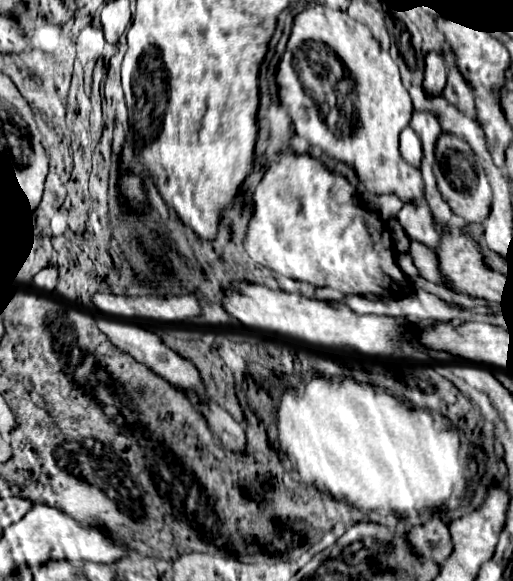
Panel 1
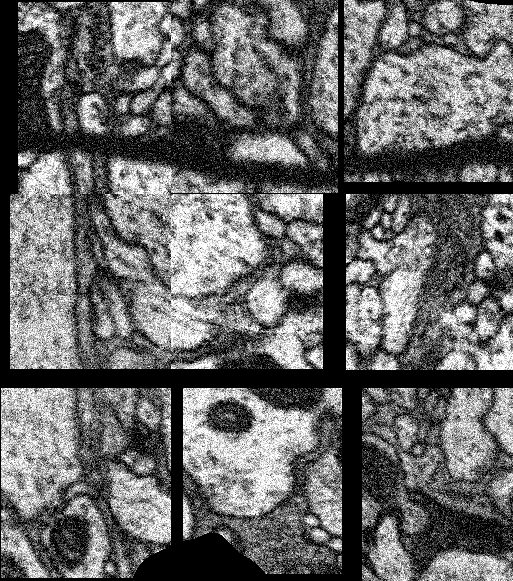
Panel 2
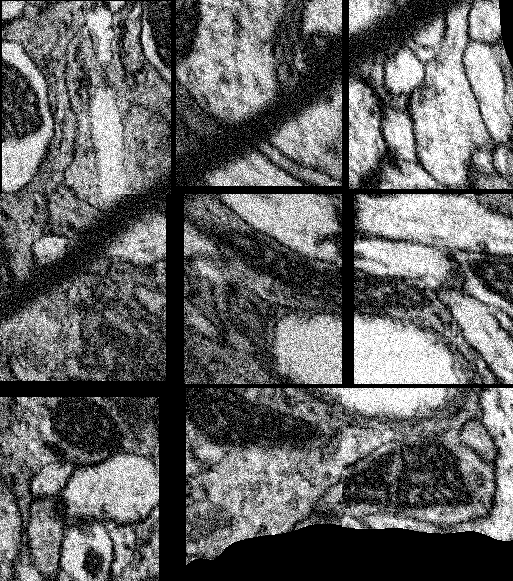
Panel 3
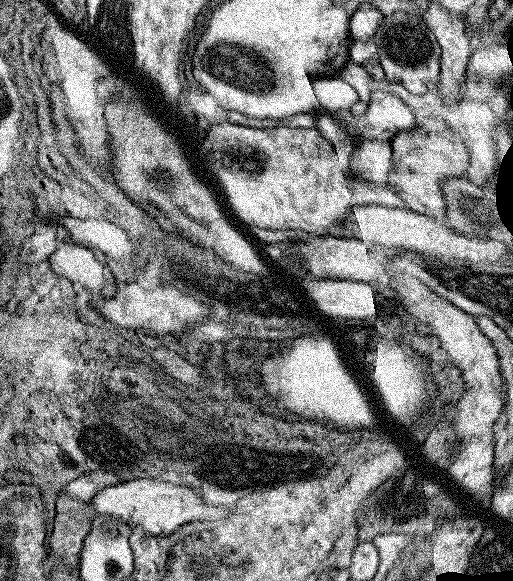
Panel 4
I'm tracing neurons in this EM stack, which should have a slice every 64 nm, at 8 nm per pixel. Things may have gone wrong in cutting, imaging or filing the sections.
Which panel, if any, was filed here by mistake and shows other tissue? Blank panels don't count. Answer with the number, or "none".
2

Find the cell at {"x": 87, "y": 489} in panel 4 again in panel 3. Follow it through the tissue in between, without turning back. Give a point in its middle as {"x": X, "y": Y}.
{"x": 51, "y": 481}

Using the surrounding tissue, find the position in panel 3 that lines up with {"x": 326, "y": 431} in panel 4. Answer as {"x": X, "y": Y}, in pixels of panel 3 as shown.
{"x": 308, "y": 399}

